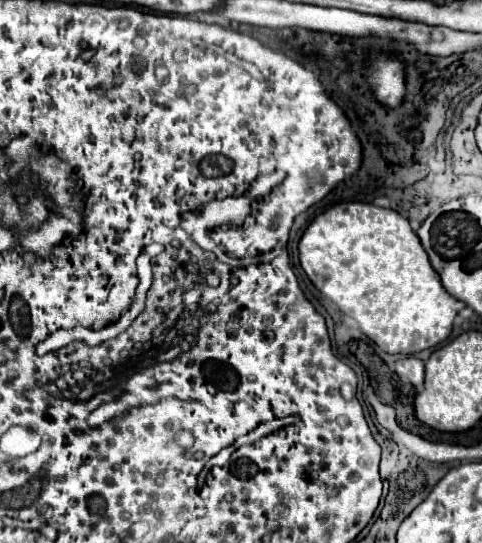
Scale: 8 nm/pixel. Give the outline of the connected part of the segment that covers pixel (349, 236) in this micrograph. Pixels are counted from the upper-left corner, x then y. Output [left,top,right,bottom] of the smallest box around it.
[299,201,465,355]

